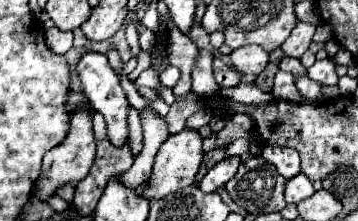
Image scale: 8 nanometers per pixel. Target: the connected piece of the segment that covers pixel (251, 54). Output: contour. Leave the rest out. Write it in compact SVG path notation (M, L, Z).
M256 44L232 50L230 60L240 74L260 74L268 64L268 52Z

